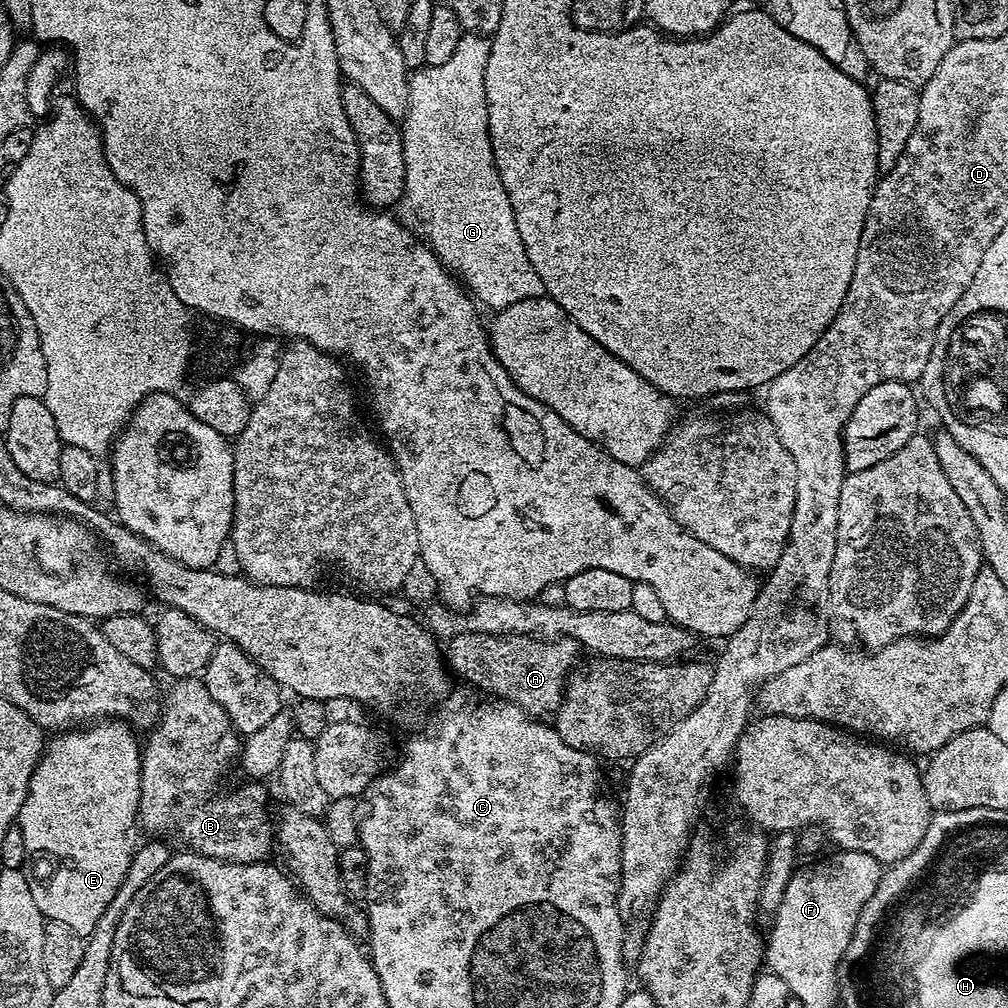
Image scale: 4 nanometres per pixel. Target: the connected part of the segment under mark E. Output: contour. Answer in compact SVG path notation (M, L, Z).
M104 718L93 728L84 728L81 732L76 730L64 730L47 741L44 753L40 755L40 760L36 763L34 774L30 778L30 786L26 798L22 802L22 810L18 817L18 823L22 830L22 838L26 838L26 875L30 894L34 897L34 903L38 910L44 915L45 921L53 920L62 922L63 925L70 926L70 929L77 932L83 938L87 938L98 926L98 918L102 918L106 906L110 906L110 898L118 894L118 886L122 886L122 878L126 878L126 870L130 870L132 855L138 847L136 832L138 833L138 817L140 815L140 757L142 755L141 741L136 741L136 736L127 728L125 721L120 718Z

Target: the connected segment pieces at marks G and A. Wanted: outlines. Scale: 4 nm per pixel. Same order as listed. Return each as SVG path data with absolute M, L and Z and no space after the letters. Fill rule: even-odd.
M465 32L454 55L442 62L442 66L425 66L411 73L408 109L402 121L406 162L404 200L420 219L425 232L423 235L432 251L451 269L460 270L459 277L477 301L480 299L491 310L499 310L514 306L514 302L522 302L526 298L538 298L545 295L545 291L542 278L538 278L538 270L530 258L526 258L526 246L522 246L522 234L518 234L512 203L494 162L484 81L491 45L489 37Z
M463 632L446 644L446 664L453 673L469 680L492 698L507 700L533 718L555 713L564 700L568 677L582 655L580 643L561 636L559 640L541 640L534 636L495 636L482 632Z

